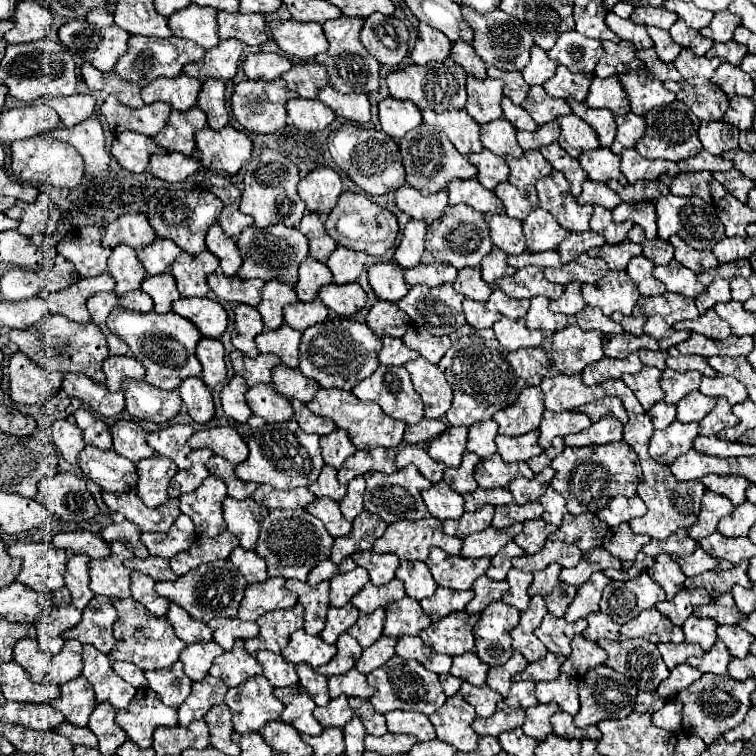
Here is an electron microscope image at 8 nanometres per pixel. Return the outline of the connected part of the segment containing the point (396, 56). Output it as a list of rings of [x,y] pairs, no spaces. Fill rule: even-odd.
[[[372,13],[364,19],[360,41],[382,65],[396,67],[408,53],[406,25],[400,19],[382,13]]]

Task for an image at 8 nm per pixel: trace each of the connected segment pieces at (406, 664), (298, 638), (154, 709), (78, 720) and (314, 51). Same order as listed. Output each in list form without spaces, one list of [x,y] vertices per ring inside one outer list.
[[[394,655],[388,663],[374,669],[366,677],[368,677],[368,683],[376,689],[370,703],[382,715],[388,711],[394,711],[394,709],[412,709],[412,711],[420,711],[424,715],[432,715],[446,701],[438,675],[428,671],[426,667],[422,667],[418,661],[406,661],[398,655]]]
[[[298,629],[288,645],[282,649],[282,657],[288,663],[308,663],[312,667],[320,667],[322,663],[328,663],[336,653],[334,645],[328,645],[318,635],[308,635],[304,629]]]
[[[138,689],[130,705],[116,713],[116,723],[140,749],[150,749],[154,729],[178,725],[178,715],[152,689]]]
[[[80,675],[78,679],[62,685],[60,691],[62,691],[62,695],[52,703],[52,707],[62,711],[68,723],[72,723],[76,727],[86,727],[88,717],[96,707],[94,691],[90,689],[88,681]]]
[[[272,21],[270,31],[278,47],[286,55],[300,59],[314,59],[320,53],[326,53],[328,41],[324,37],[322,25],[318,23],[298,23],[290,21]]]

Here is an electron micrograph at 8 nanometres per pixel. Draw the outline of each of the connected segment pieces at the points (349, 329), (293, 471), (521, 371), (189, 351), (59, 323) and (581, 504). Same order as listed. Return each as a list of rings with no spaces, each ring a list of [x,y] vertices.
[[[326,319],[302,333],[300,341],[300,371],[320,383],[322,389],[352,391],[358,381],[370,377],[378,369],[378,351],[382,349],[380,335],[374,335],[366,323],[354,319]]]
[[[294,419],[286,423],[266,423],[262,429],[250,435],[250,457],[244,463],[236,465],[236,477],[252,483],[268,483],[276,489],[306,487],[318,479],[318,473],[324,465],[318,439],[318,435],[304,433]]]
[[[468,335],[448,349],[438,367],[454,391],[452,407],[446,413],[448,423],[454,427],[470,427],[476,421],[492,419],[496,411],[512,405],[524,387],[540,385],[540,381],[550,373],[552,363],[544,347],[506,351],[496,339],[488,341],[478,335]]]
[[[118,309],[110,315],[108,325],[132,349],[132,355],[146,367],[146,381],[160,389],[176,389],[186,377],[200,375],[200,361],[196,359],[196,345],[200,331],[188,319],[174,311],[166,315],[136,313]]]
[[[48,313],[40,323],[28,327],[28,329],[14,329],[10,331],[10,341],[18,347],[20,353],[24,353],[30,361],[34,361],[38,367],[46,371],[60,371],[60,373],[82,373],[98,383],[104,383],[102,363],[108,359],[108,343],[98,325],[92,321],[82,325],[76,321],[70,321],[64,315],[52,315]]]
[[[624,441],[588,447],[566,447],[562,455],[552,459],[550,465],[556,471],[550,485],[556,493],[560,493],[566,499],[566,509],[572,515],[598,513],[616,495],[636,495],[638,459],[634,457],[634,451],[626,449]]]

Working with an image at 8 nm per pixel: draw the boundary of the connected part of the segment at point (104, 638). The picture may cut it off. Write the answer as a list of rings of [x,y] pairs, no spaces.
[[[94,595],[82,611],[82,619],[74,629],[62,633],[62,639],[76,639],[80,643],[94,645],[100,653],[110,655],[116,649],[112,635],[112,623],[116,621],[116,609],[108,597]]]

